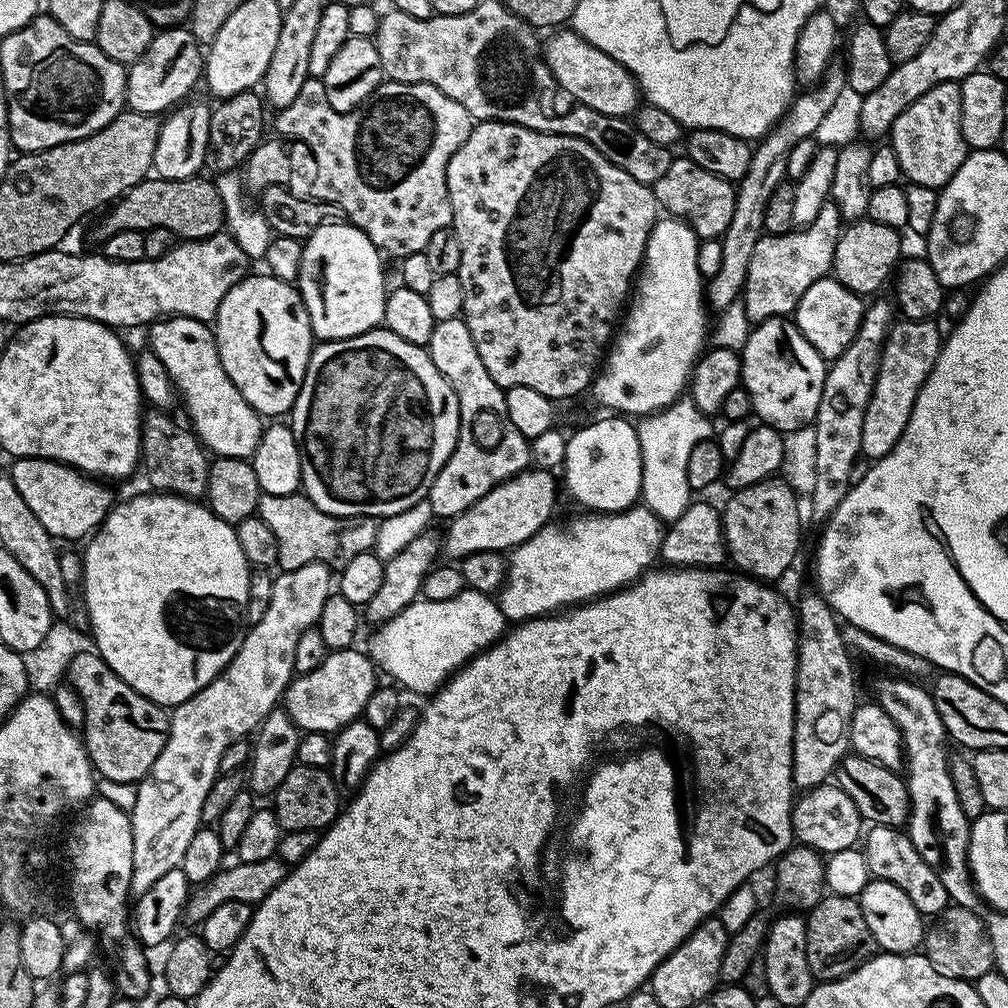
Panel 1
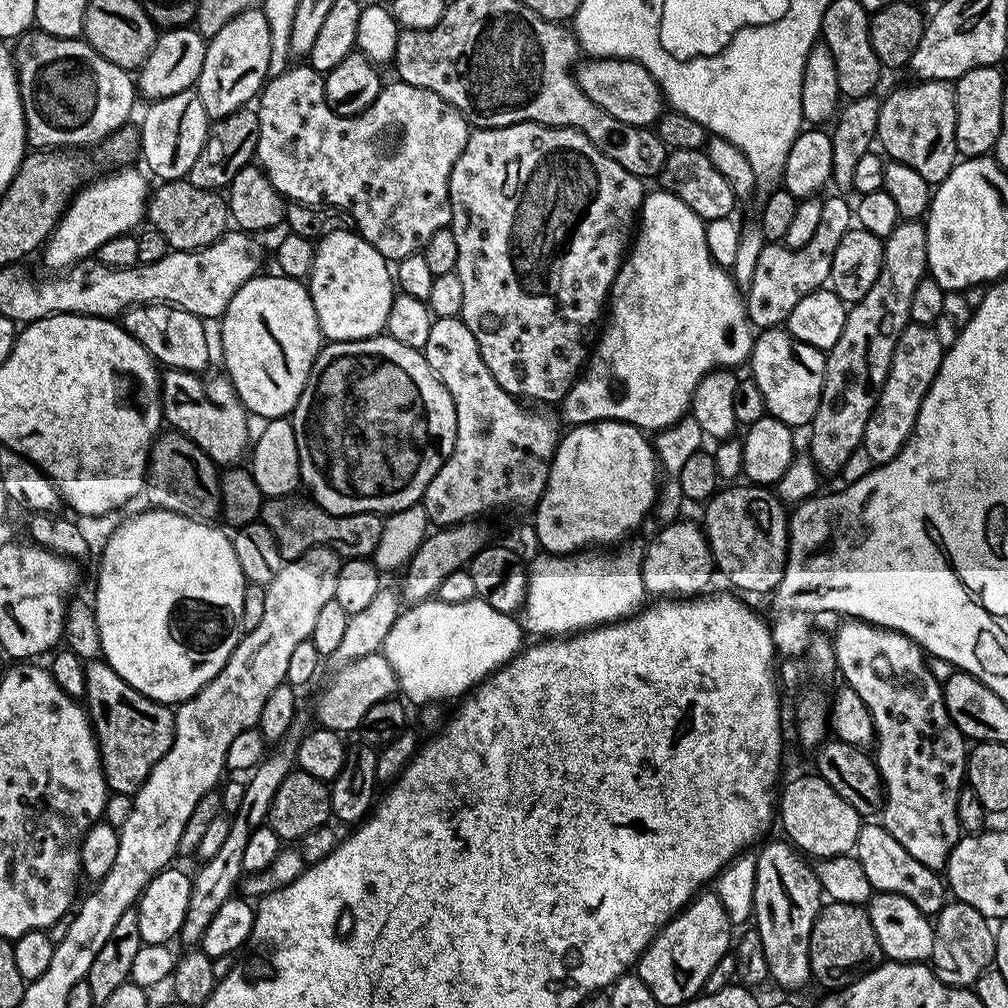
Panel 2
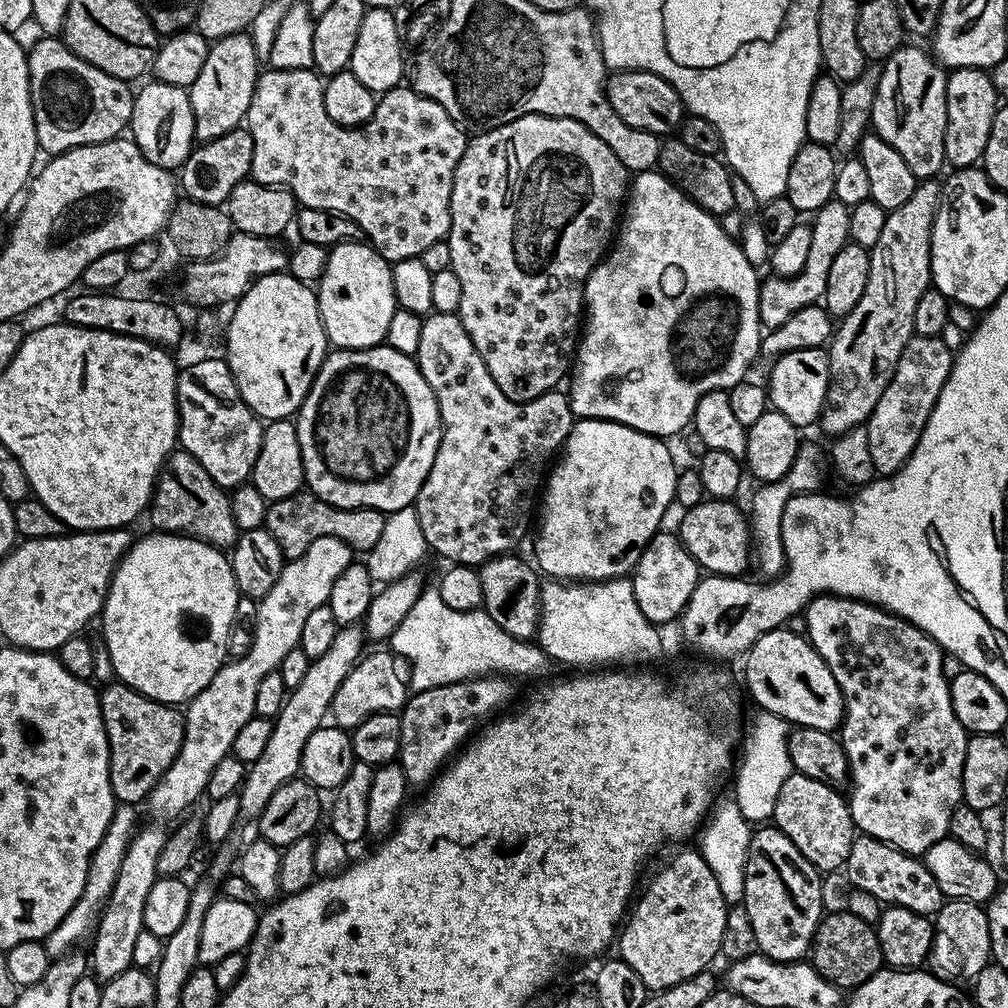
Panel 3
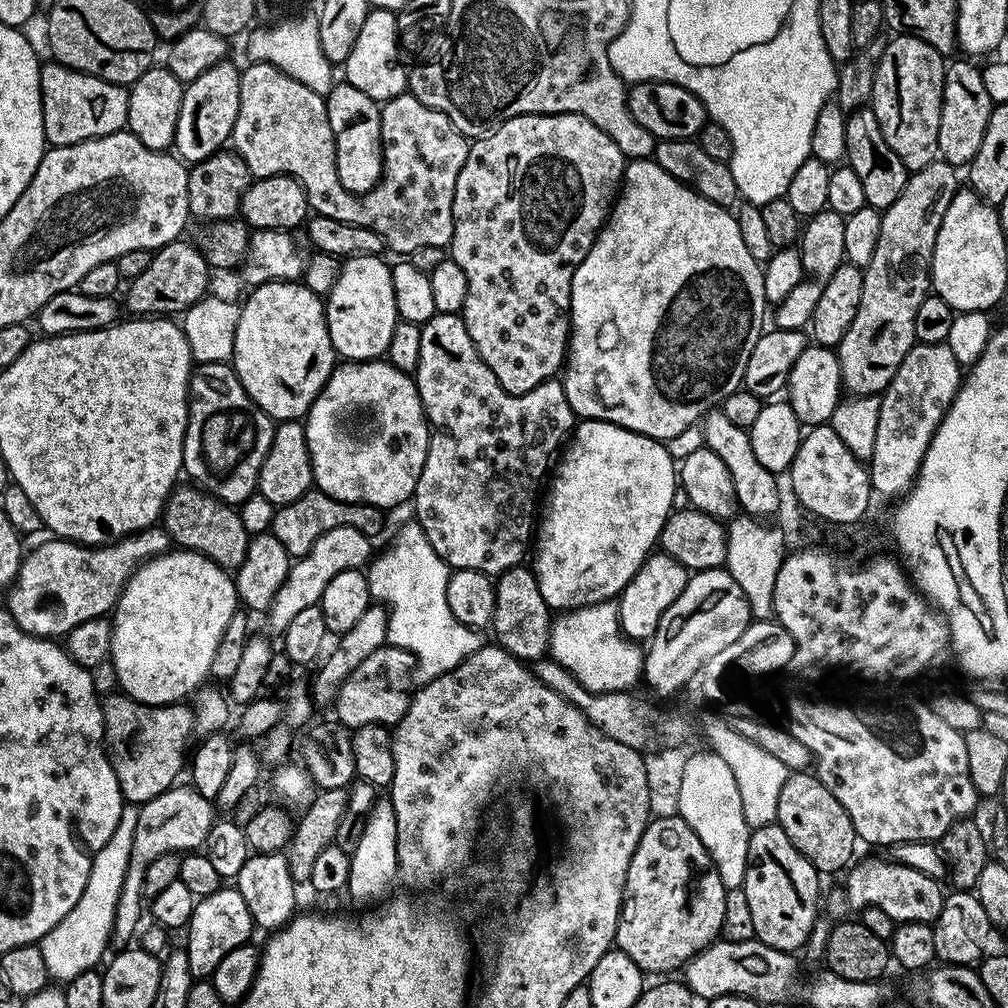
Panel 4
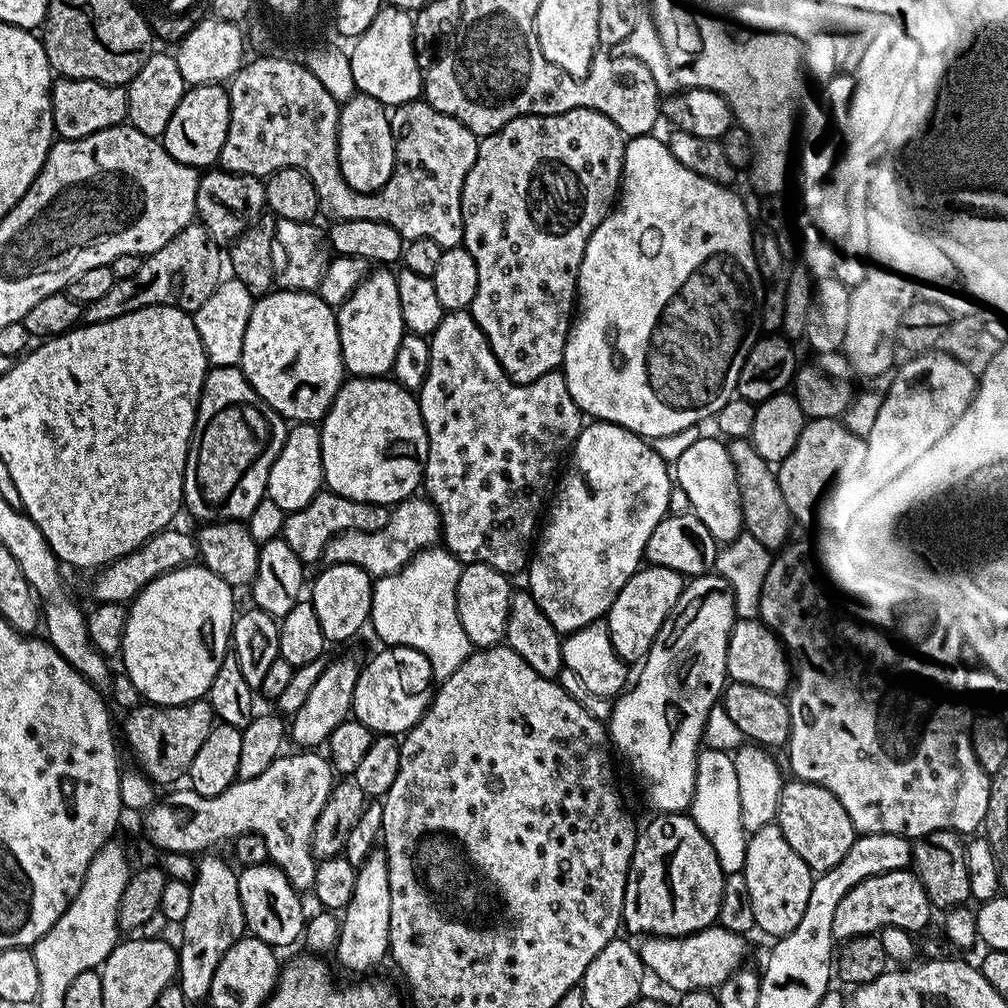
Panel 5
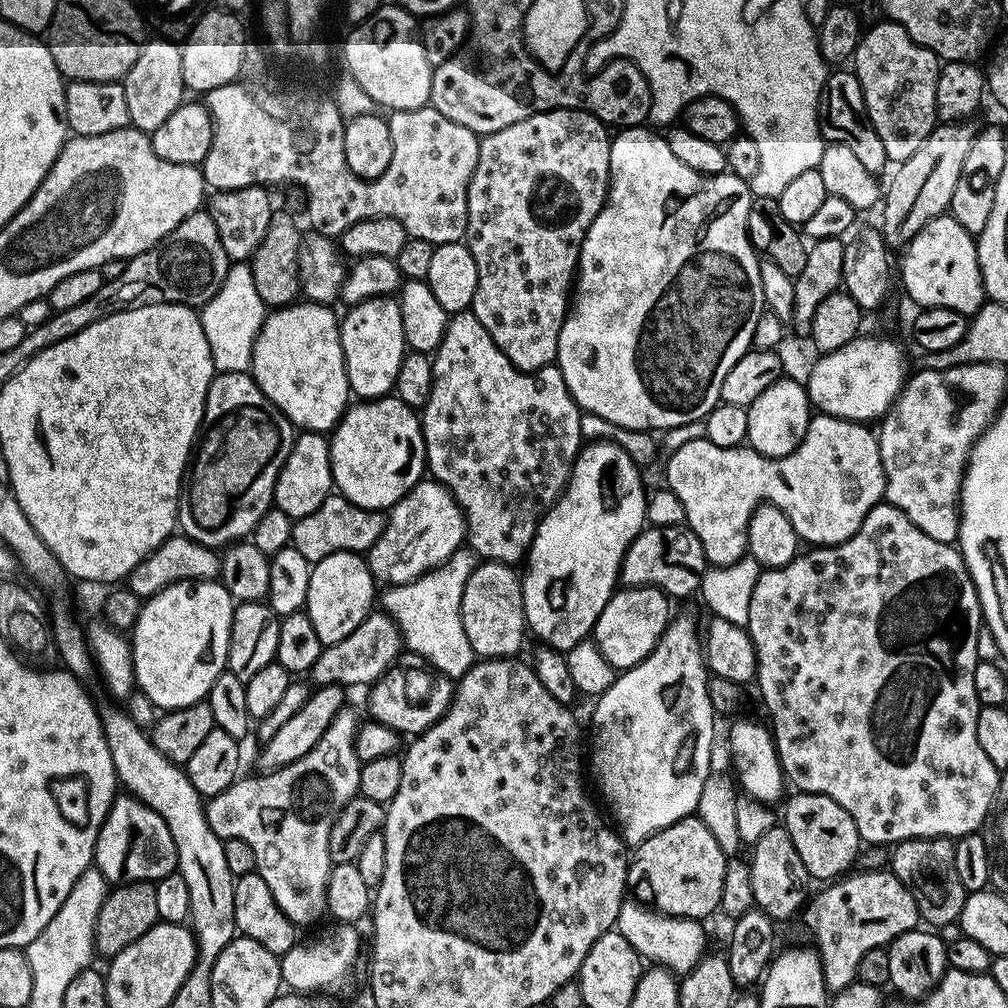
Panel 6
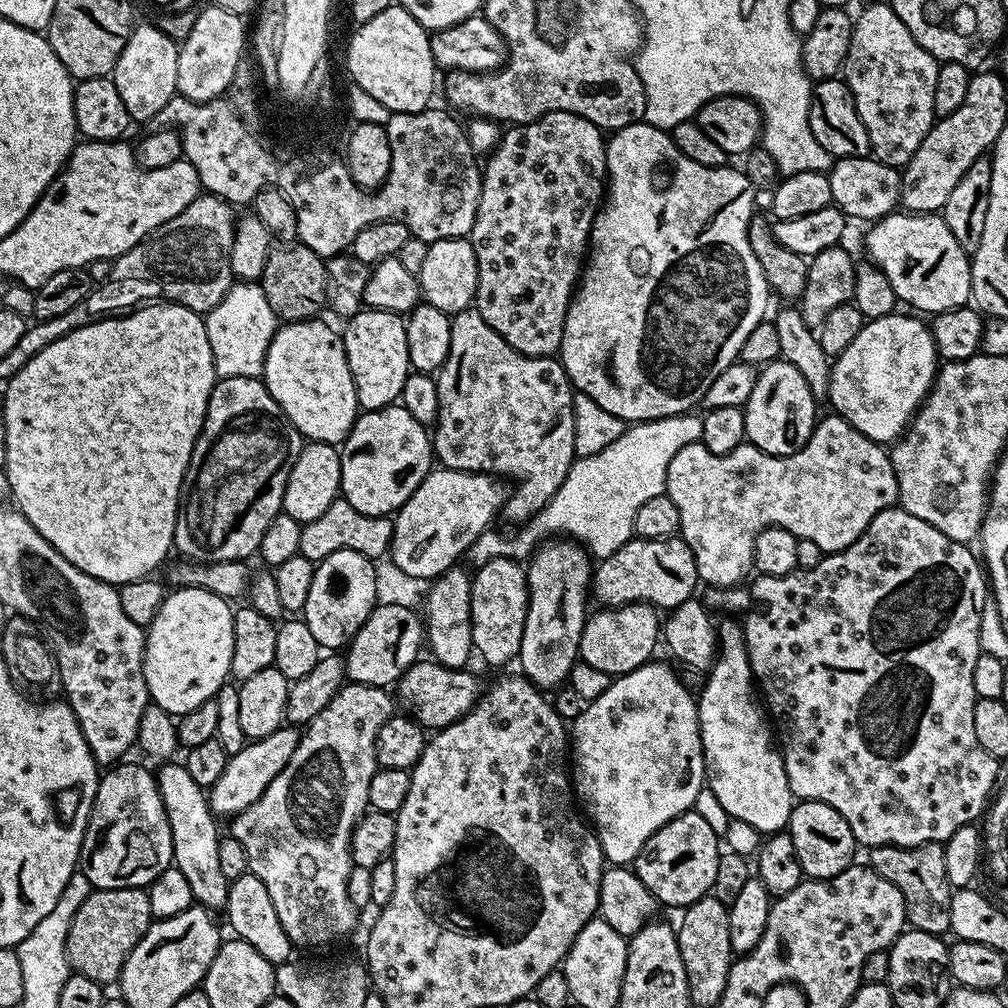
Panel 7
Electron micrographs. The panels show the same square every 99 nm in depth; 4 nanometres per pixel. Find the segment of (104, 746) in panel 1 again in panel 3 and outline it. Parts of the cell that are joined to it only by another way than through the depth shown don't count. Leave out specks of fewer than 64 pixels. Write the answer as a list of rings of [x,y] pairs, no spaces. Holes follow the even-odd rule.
[[[112,682],[100,692],[100,713],[108,735],[112,793],[121,804],[139,805],[147,801],[152,787],[166,774],[182,746],[184,712],[179,707],[151,700],[123,682]]]

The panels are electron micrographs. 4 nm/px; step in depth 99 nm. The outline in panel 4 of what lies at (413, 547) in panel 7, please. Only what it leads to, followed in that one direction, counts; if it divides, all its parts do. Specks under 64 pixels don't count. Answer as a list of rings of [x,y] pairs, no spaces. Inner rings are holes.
[[[334,526],[334,530],[326,530],[326,534],[310,546],[307,554],[291,561],[286,582],[282,582],[282,590],[274,594],[274,602],[267,610],[266,619],[277,630],[287,628],[301,610],[306,610],[306,606],[319,605],[326,586],[330,586],[330,578],[342,574],[342,570],[363,569],[374,555],[372,544],[370,537],[362,534],[362,530],[354,530],[354,526]]]

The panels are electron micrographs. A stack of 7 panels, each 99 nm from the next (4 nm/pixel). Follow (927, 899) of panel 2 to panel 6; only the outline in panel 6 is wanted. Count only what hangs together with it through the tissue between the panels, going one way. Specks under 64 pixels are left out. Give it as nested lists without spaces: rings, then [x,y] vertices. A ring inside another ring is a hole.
[[[859,870],[853,876],[845,875],[843,878],[837,879],[835,882],[829,883],[816,896],[816,901],[805,907],[802,912],[802,917],[808,924],[812,924],[812,932],[816,935],[816,944],[814,943],[815,951],[820,953],[820,965],[822,966],[822,974],[824,975],[824,985],[827,986],[829,993],[835,994],[841,992],[847,984],[853,983],[857,979],[856,971],[858,970],[858,962],[862,962],[862,954],[866,954],[866,950],[874,950],[891,944],[894,938],[898,938],[904,932],[913,931],[921,923],[920,907],[916,904],[916,892],[911,888],[907,888],[897,876],[890,870]]]

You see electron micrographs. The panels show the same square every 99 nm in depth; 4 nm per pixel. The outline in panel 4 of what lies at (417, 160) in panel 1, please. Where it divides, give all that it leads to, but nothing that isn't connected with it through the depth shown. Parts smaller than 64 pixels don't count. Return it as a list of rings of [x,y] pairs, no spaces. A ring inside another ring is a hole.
[[[249,63],[247,67],[240,74],[238,118],[234,122],[230,144],[242,162],[246,162],[252,177],[288,176],[296,179],[304,188],[308,207],[315,215],[350,222],[359,228],[373,228],[384,240],[389,253],[410,254],[422,246],[447,249],[451,245],[454,234],[454,186],[468,157],[470,140],[452,125],[446,114],[418,102],[418,98],[411,94],[383,101],[380,110],[380,144],[384,147],[384,173],[365,196],[356,196],[338,181],[336,143],[330,130],[325,97],[302,82],[295,81],[274,65]]]

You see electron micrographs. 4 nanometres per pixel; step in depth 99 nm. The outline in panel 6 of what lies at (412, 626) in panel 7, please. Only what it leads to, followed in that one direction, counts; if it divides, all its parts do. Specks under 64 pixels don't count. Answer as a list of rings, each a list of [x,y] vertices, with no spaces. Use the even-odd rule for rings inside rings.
[[[373,610],[360,623],[354,634],[346,634],[342,642],[334,642],[321,647],[318,662],[314,662],[310,673],[313,685],[323,686],[326,684],[365,684],[371,686],[397,663],[402,656],[402,641],[398,626],[388,617],[383,610]]]

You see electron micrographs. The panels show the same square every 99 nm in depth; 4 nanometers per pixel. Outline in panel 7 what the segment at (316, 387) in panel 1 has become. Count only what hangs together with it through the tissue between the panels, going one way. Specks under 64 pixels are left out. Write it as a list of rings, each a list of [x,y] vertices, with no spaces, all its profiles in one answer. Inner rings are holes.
[[[399,403],[361,411],[339,450],[342,499],[367,516],[391,517],[399,512],[434,467],[429,429]]]

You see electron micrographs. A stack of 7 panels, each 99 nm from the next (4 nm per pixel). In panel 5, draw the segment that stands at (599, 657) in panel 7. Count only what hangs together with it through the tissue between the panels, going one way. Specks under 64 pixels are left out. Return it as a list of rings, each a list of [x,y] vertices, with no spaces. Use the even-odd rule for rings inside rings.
[[[654,564],[641,567],[614,593],[612,604],[606,609],[606,623],[610,642],[621,660],[643,661],[658,630],[662,630],[662,622],[666,622],[670,610],[674,610],[674,602],[678,602],[685,583],[685,577],[679,572]]]

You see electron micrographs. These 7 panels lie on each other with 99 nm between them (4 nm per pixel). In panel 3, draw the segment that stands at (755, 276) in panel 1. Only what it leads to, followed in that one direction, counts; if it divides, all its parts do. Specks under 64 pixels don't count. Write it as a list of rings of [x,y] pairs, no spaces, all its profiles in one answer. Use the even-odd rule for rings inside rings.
[[[833,198],[830,202],[826,202],[826,206],[822,206],[815,212],[813,220],[816,221],[811,221],[810,224],[812,237],[810,238],[810,255],[806,257],[806,266],[802,266],[802,270],[797,276],[772,274],[769,275],[768,281],[765,279],[761,283],[758,314],[761,325],[765,329],[782,326],[782,322],[786,322],[786,318],[798,314],[798,310],[817,303],[823,297],[826,290],[826,278],[830,274],[830,266],[833,264],[838,250],[842,250],[842,246],[849,243],[849,205]]]

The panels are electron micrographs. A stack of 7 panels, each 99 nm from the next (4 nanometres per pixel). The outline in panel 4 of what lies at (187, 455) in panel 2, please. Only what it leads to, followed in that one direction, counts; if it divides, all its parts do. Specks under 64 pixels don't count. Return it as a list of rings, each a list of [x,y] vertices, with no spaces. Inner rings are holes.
[[[187,486],[177,487],[164,503],[162,526],[181,549],[201,552],[225,570],[235,570],[242,566],[248,549],[249,534],[242,526],[239,511],[231,504],[224,504],[218,498],[208,495],[203,490]]]

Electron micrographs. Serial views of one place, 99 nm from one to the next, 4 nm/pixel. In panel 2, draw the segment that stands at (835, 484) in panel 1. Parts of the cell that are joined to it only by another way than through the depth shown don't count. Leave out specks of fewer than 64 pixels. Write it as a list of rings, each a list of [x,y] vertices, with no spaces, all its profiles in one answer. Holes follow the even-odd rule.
[[[901,219],[894,231],[883,237],[882,270],[878,274],[878,279],[874,282],[874,286],[870,286],[866,298],[862,298],[857,304],[848,308],[842,338],[838,338],[838,342],[834,342],[834,346],[827,349],[824,361],[824,385],[818,402],[818,410],[811,422],[813,433],[806,451],[812,463],[815,464],[816,471],[825,477],[842,471],[851,462],[852,455],[861,451],[866,434],[866,422],[870,422],[870,414],[878,402],[880,391],[888,377],[894,346],[902,330],[910,322],[910,302],[914,298],[914,290],[921,280],[925,279],[928,272],[927,237],[928,229],[919,219]]]

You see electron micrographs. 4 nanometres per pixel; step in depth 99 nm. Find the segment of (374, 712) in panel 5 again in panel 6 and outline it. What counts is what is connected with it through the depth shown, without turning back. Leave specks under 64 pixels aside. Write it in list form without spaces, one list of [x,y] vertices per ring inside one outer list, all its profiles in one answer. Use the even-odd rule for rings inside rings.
[[[415,654],[405,655],[371,685],[367,713],[371,719],[382,722],[401,734],[419,734],[444,717],[452,700],[453,681],[446,676],[433,674],[427,667],[420,668],[420,664],[422,665],[421,657]]]

